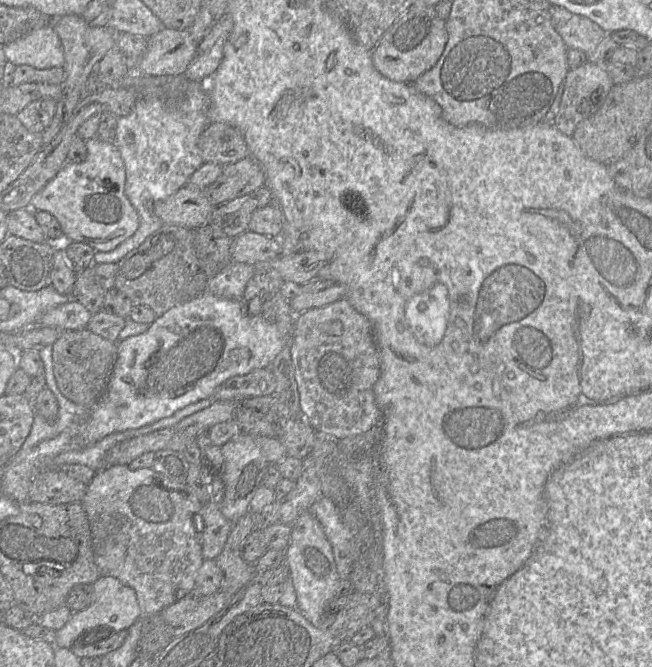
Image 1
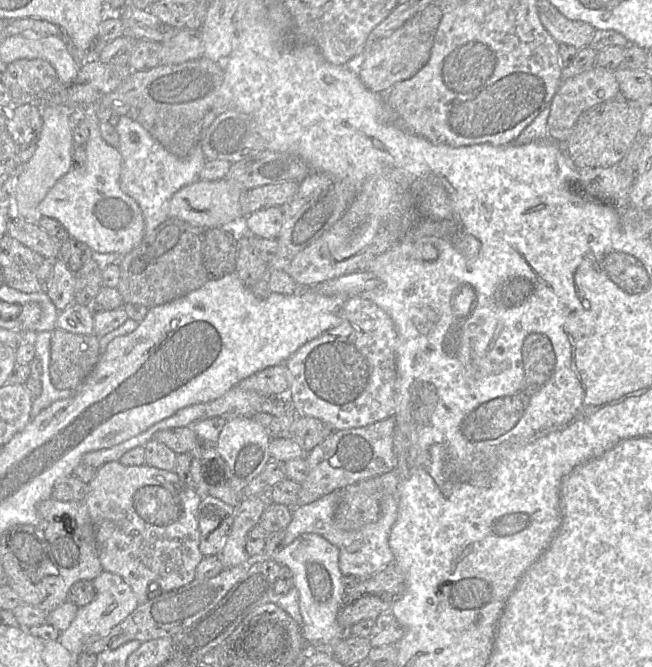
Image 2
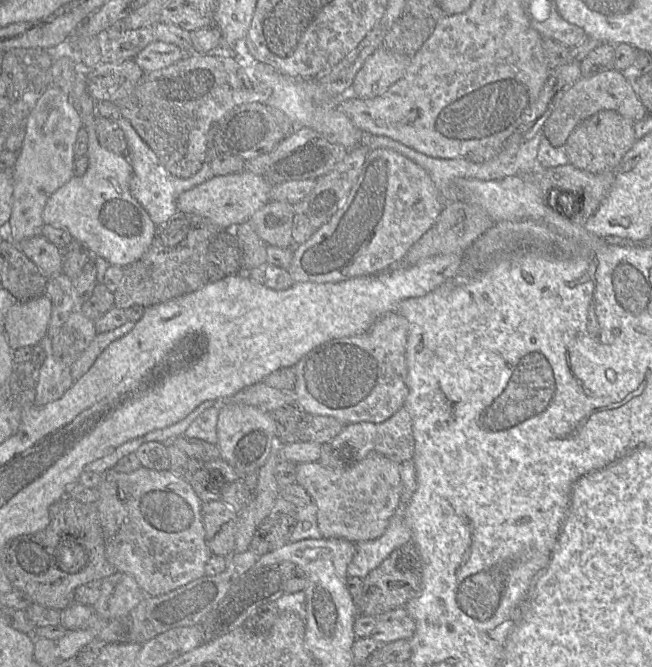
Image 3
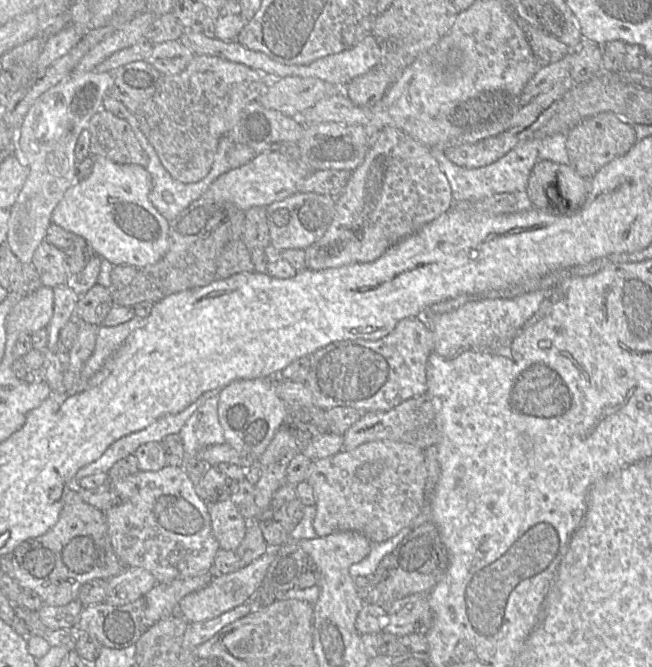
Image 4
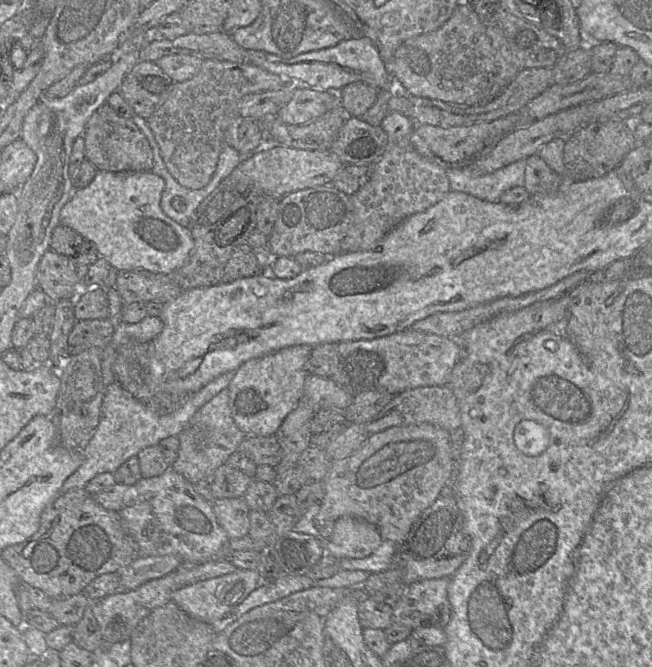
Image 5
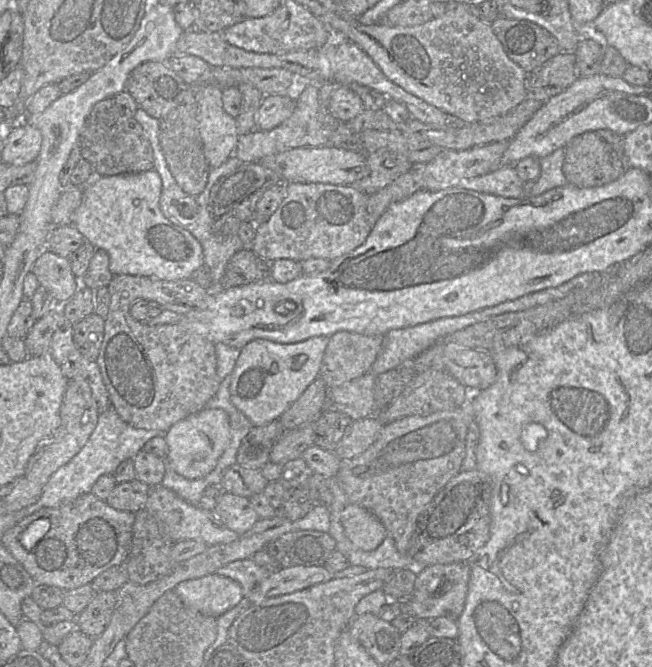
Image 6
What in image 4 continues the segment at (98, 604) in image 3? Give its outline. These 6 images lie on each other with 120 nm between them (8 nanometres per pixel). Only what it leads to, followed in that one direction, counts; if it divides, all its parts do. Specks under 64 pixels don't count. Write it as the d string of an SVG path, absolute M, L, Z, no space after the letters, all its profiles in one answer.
M126 568L123 572L107 580L105 603L121 606L139 599L150 591L157 581L146 569Z

